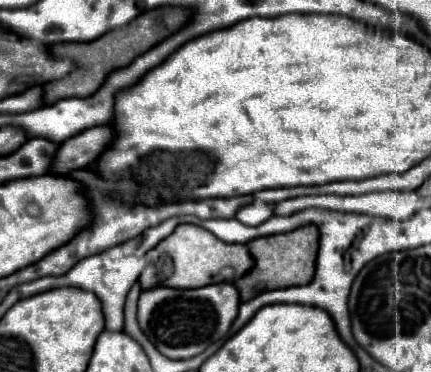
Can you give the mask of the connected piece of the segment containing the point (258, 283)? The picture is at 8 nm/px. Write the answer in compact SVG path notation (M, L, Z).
M314 224L300 226L292 232L286 234L274 234L274 236L264 236L258 240L252 240L248 244L252 256L256 258L256 266L252 272L236 280L236 288L240 290L242 302L254 298L256 294L264 290L276 290L276 288L286 288L286 286L302 286L308 284L314 278L316 270L316 254L318 254L318 240L320 232Z

